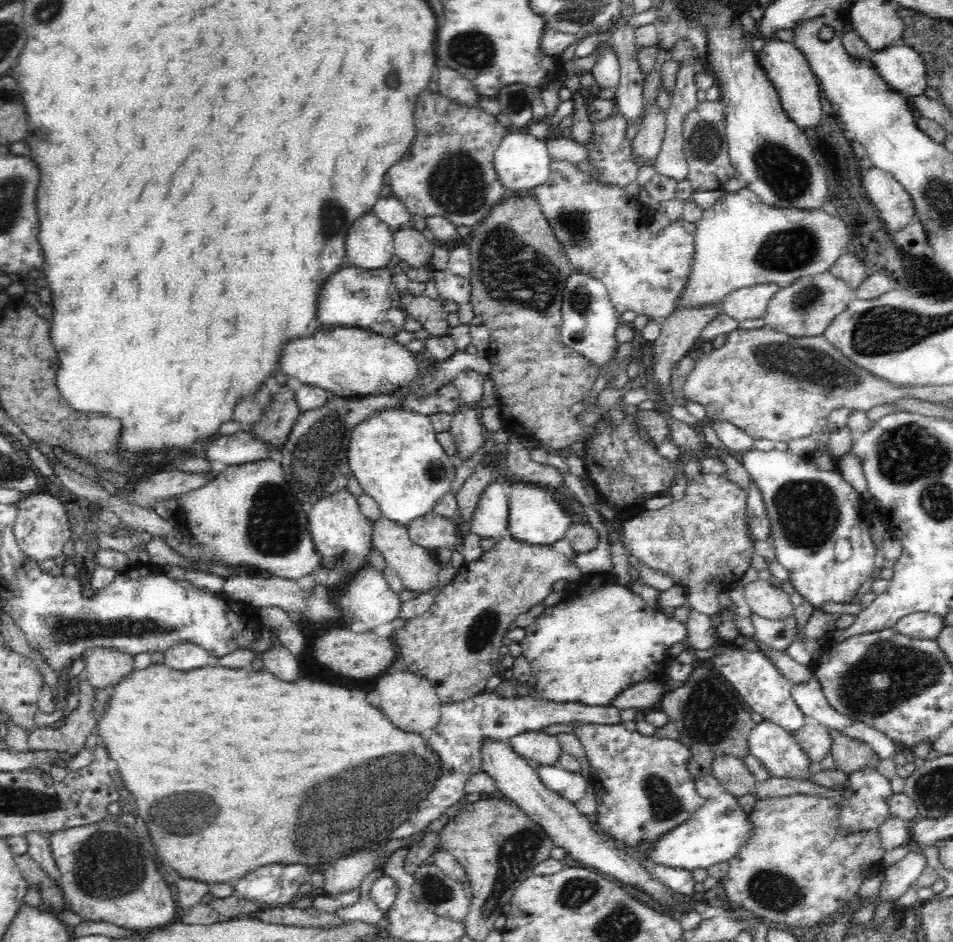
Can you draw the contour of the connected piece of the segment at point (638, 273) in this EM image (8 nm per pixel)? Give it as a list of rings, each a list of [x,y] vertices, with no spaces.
[[[553,160],[546,182],[531,189],[529,195],[538,201],[558,234],[573,270],[603,282],[620,315],[632,310],[662,323],[675,310],[692,274],[696,224],[681,219],[654,233],[642,222],[642,195],[628,194],[626,187],[592,187],[586,174],[566,160]]]

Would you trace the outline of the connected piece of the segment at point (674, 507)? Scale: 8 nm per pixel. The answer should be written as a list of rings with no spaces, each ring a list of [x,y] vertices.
[[[700,472],[686,488],[686,496],[666,504],[660,510],[643,509],[623,522],[622,541],[627,552],[638,558],[644,565],[672,577],[674,584],[686,592],[691,608],[709,617],[719,614],[720,601],[716,600],[720,592],[730,586],[750,568],[752,556],[752,537],[748,532],[746,520],[746,502],[748,492],[733,484],[726,474]]]

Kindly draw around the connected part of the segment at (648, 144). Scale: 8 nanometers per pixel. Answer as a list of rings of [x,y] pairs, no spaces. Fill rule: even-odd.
[[[652,103],[645,108],[639,132],[631,139],[632,148],[646,162],[644,168],[652,168],[657,161],[665,137],[665,120],[664,111],[656,103]]]

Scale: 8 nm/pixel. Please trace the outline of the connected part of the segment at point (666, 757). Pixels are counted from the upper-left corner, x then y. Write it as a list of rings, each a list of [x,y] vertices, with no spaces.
[[[573,722],[575,735],[585,749],[585,754],[592,767],[592,776],[596,778],[596,799],[598,826],[616,840],[626,842],[630,848],[644,852],[654,850],[654,844],[666,833],[686,822],[702,806],[705,799],[694,787],[696,778],[688,769],[692,750],[680,739],[656,734],[642,734],[640,731],[628,731],[623,724],[605,725],[602,723]]]

